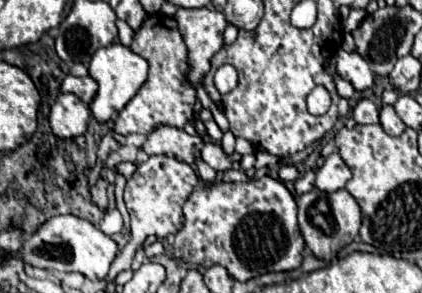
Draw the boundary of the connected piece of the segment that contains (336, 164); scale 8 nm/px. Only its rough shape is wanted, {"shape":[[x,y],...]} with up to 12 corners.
{"shape":[[327,156],[315,188],[331,194],[343,190],[351,172],[341,156]]}

